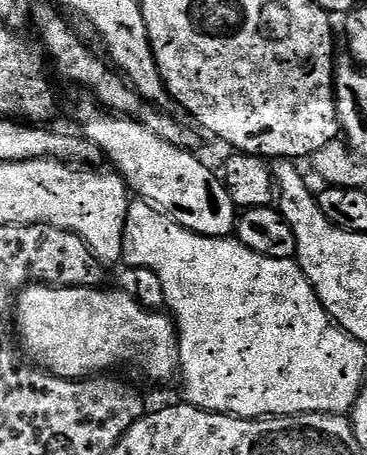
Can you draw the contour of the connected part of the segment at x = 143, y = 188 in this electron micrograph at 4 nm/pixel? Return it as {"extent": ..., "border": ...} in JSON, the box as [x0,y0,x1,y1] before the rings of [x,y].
{"extent":[76,99,236,238],"border":[[[91,99],[88,100],[82,101],[76,108],[77,118],[84,123],[83,136],[104,151],[111,167],[139,199],[153,204],[159,212],[165,212],[178,222],[178,226],[194,234],[228,238],[235,233],[236,203],[230,194],[226,194],[223,179],[217,173],[215,176],[196,157],[195,151],[174,146],[158,138],[158,134],[138,120],[101,110]]]}

